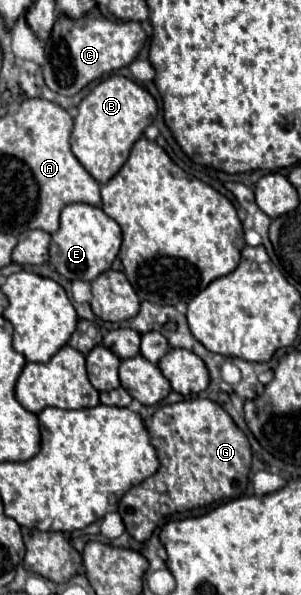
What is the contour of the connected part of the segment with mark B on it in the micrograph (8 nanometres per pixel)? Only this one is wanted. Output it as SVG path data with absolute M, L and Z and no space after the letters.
M110 76L102 80L78 106L78 116L74 118L72 130L72 152L80 164L94 176L96 182L106 184L128 160L134 142L144 134L144 128L152 124L152 116L158 114L158 104L154 96L132 82L126 76Z

